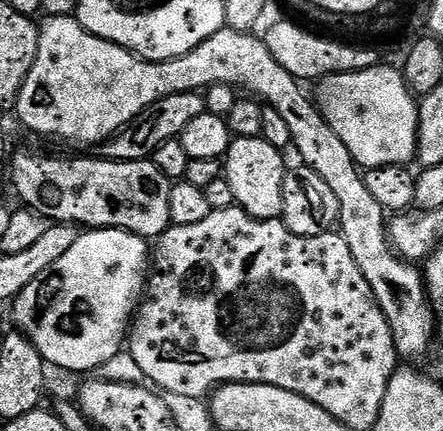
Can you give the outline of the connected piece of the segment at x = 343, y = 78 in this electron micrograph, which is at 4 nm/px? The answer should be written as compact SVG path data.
M377 65L370 69L328 75L319 80L314 102L322 117L342 137L354 161L364 169L403 167L416 158L416 134L420 108L399 66Z

